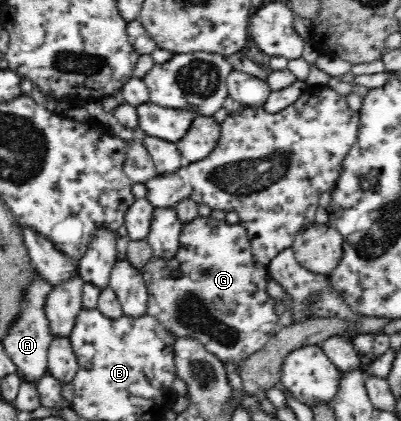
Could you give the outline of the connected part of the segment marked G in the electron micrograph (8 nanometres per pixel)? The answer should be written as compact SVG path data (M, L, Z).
M198 217L188 224L189 226L182 226L177 257L175 257L173 261L168 261L167 263L159 260L159 258L153 257L150 264L147 264L145 269L141 271L148 291L148 315L157 318L159 323L166 330L175 334L175 338L187 336L200 340L207 352L217 356L221 361L229 361L236 365L237 361L245 360L246 358L249 358L250 354L261 350L271 337L275 336L279 330L282 330L282 327L279 325L279 318L275 315L275 312L273 312L275 300L266 294L266 283L270 279L268 268L255 267L255 265L253 265L253 251L251 251L250 240L247 238L245 229L242 226L239 226L238 223L234 225L225 225L223 220L216 221L211 217L206 219Z

